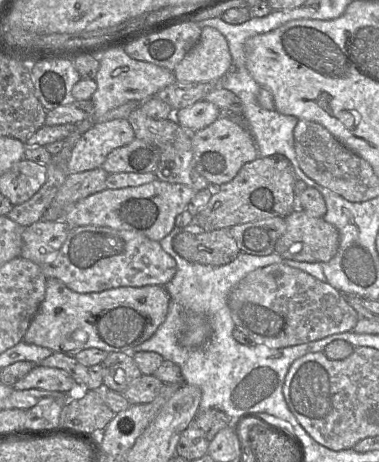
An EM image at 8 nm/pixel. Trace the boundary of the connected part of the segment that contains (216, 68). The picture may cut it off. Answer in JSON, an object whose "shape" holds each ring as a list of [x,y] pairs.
{"shape":[[[202,28],[199,41],[187,52],[175,66],[173,73],[180,82],[220,81],[232,69],[232,56],[226,37],[217,29]]]}

